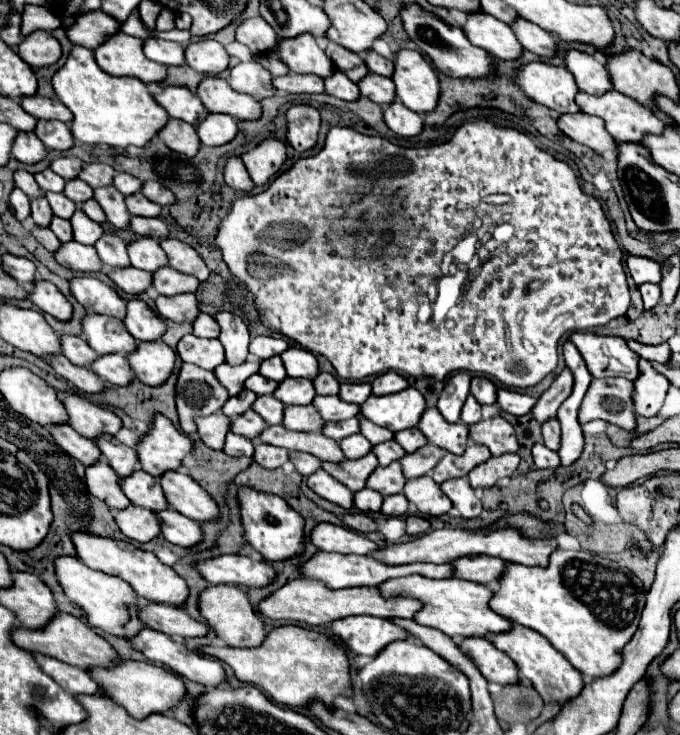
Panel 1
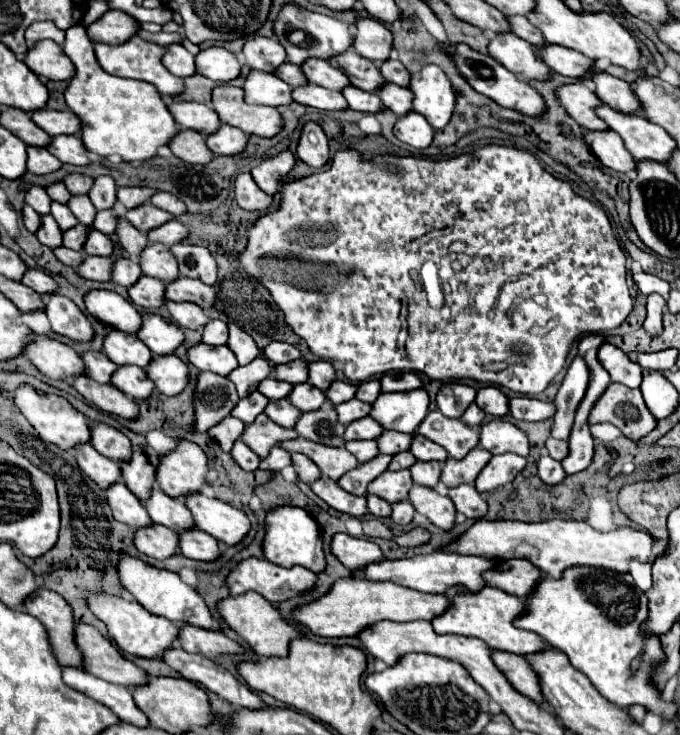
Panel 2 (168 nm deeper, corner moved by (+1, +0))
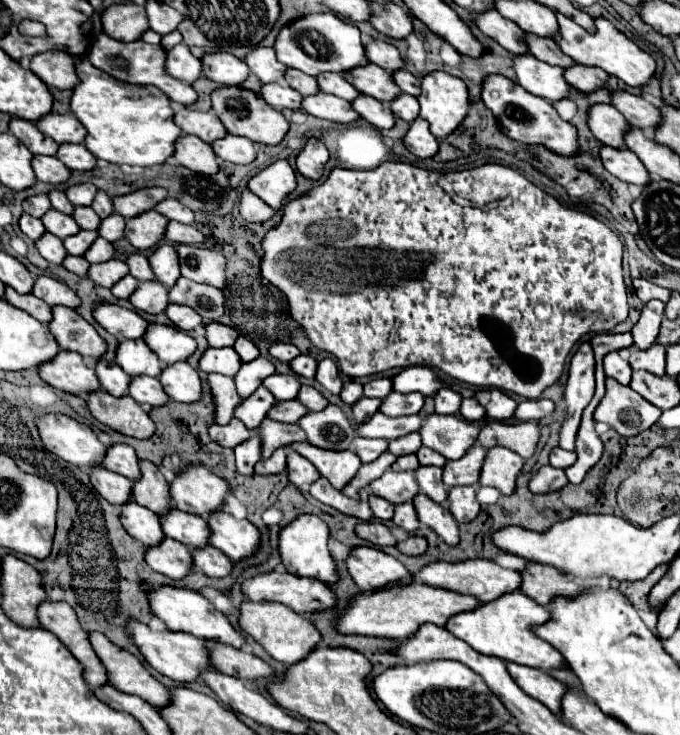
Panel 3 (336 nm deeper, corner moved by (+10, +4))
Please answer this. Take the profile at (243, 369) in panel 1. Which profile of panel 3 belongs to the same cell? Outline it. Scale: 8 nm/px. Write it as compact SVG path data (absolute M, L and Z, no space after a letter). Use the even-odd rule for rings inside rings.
M256 358L254 362L246 362L242 364L242 368L238 370L238 374L234 376L234 382L236 382L236 388L238 388L238 394L242 398L250 396L256 392L256 388L262 384L264 378L272 376L276 372L274 364L268 360L268 358Z

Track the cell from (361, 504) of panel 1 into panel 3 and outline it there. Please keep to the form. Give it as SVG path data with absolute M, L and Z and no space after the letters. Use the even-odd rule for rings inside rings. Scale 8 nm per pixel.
M376 494L370 496L370 508L378 520L392 520L394 516L394 506Z

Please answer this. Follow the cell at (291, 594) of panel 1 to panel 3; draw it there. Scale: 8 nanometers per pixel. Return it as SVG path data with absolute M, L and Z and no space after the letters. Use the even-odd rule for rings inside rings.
M410 584L404 588L382 590L374 594L358 594L352 598L348 610L338 620L338 630L342 634L362 634L362 636L384 636L384 638L410 638L422 624L430 622L446 628L446 620L458 612L470 612L480 606L474 596L462 596L458 592L446 592L444 588L430 588L428 584Z

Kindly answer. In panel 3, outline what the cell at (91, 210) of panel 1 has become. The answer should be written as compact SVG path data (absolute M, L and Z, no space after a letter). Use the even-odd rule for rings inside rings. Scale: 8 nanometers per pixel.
M112 214L106 220L102 220L102 224L98 228L98 234L102 238L106 238L108 242L116 242L124 236L124 226L126 226L126 220L118 214Z

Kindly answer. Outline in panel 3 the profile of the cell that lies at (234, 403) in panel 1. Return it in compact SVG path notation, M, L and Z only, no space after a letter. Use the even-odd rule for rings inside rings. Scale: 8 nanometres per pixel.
M258 388L250 398L246 398L238 410L234 412L238 420L242 420L246 424L248 430L258 430L258 424L262 424L262 420L268 416L270 408L276 404L278 400L272 396L272 392L268 388Z

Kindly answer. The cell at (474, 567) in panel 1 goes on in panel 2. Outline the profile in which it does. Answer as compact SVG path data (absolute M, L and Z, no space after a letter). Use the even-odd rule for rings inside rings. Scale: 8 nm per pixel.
M507 560L505 570L499 568L499 572L487 572L487 584L495 586L503 592L515 594L519 598L525 598L533 588L535 582L539 582L541 572L527 560Z

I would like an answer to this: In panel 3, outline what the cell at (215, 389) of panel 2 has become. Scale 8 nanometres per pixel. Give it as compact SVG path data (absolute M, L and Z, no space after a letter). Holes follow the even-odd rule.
M210 374L208 384L212 386L216 402L216 424L228 424L234 418L236 406L242 402L236 392L236 384L232 378L226 378L222 374Z

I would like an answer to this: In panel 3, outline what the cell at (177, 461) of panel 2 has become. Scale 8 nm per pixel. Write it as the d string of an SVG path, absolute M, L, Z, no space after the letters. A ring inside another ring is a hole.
M188 464L188 468L170 482L170 496L176 508L202 518L222 510L228 494L230 484L202 464Z

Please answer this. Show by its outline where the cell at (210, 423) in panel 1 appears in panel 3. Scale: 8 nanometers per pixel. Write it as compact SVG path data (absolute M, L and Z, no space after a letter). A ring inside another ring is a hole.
M234 418L230 424L226 426L220 426L220 424L214 424L210 428L210 438L216 440L220 446L224 448L236 448L238 444L246 442L248 438L252 436L252 432L238 420Z

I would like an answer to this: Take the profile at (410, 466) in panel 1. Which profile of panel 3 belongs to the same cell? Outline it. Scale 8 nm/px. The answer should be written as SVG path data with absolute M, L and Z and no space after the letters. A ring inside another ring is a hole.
M420 466L414 472L422 494L426 494L428 498L432 498L438 504L446 504L448 500L448 488L442 484L442 468L436 466Z

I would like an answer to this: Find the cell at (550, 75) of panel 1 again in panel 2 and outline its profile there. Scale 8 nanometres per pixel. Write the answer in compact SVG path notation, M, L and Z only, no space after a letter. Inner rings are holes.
M581 82L559 86L555 90L555 96L557 96L559 104L565 108L565 112L575 122L579 122L583 128L587 128L587 130L603 130L603 128L607 128L607 124L601 118L597 118L595 112L593 112L593 108L599 106L601 102L593 94L593 90L589 90Z

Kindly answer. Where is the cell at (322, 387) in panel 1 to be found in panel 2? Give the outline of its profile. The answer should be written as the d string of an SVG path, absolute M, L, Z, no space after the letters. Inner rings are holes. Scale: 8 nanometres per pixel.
M333 380L331 386L325 390L325 396L333 402L333 404L341 404L345 400L351 400L355 396L357 384L349 384L349 382L341 382L341 380Z

